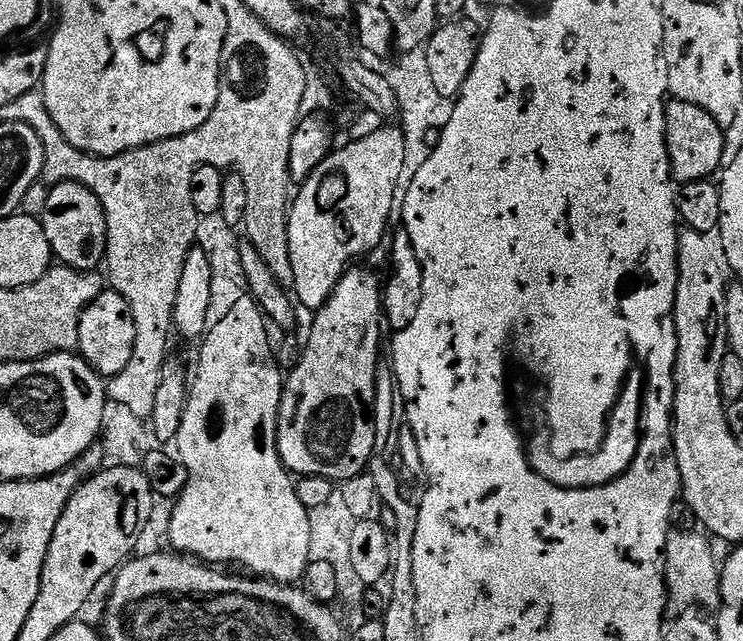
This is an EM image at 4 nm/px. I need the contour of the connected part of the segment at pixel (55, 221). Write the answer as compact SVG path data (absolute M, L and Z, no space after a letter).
M73 180L53 183L48 190L46 210L42 210L38 219L42 230L46 230L46 242L50 242L53 257L63 267L91 272L105 263L108 251L106 218L98 198L86 186L75 184Z

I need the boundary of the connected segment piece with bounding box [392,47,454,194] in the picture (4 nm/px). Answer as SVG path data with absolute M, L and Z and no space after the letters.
M414 47L412 50L403 53L398 64L398 74L392 80L392 88L395 91L396 102L399 106L399 120L401 132L404 133L406 144L403 158L402 171L398 178L397 193L408 192L410 182L418 170L428 161L431 152L431 145L426 145L426 136L429 132L435 133L444 128L446 122L450 122L453 113L454 102L435 89L431 81L430 70L427 68L427 57L425 47Z

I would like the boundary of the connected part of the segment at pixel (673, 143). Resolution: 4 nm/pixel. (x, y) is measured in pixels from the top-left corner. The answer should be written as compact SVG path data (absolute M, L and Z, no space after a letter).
M679 98L669 99L665 103L664 137L668 143L668 161L672 167L672 178L677 185L709 179L713 175L711 172L725 163L724 132L725 129L720 123L710 114L706 114L702 106L682 102Z

